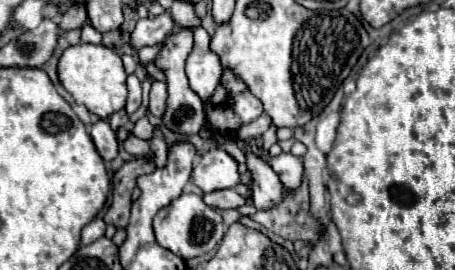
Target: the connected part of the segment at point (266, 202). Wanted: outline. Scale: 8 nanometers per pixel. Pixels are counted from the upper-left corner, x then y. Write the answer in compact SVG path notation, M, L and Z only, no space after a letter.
M247 153L247 167L251 171L251 191L253 191L253 205L261 211L277 207L285 197L285 187L279 181L277 173L257 155Z

